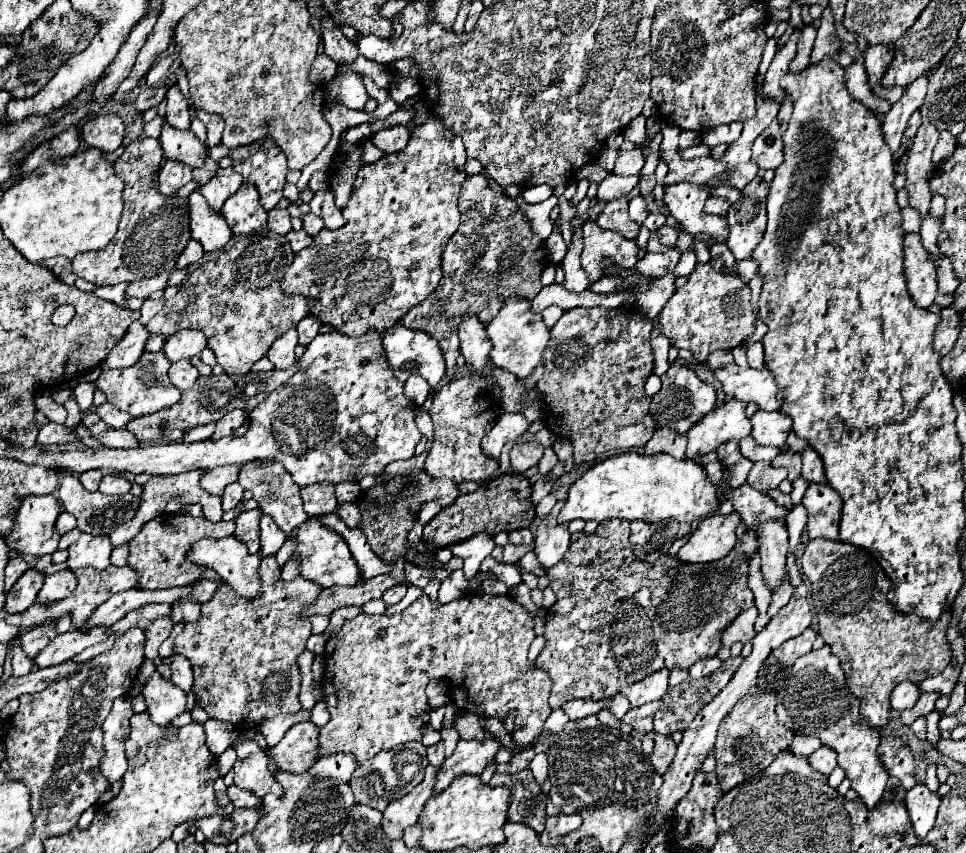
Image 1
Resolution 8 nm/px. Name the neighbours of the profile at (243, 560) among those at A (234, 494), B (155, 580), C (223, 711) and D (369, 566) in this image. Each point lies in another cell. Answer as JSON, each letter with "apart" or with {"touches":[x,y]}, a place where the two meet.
{"A":"apart","B":{"touches":[199,540]},"C":{"touches":[245,596]},"D":"apart"}

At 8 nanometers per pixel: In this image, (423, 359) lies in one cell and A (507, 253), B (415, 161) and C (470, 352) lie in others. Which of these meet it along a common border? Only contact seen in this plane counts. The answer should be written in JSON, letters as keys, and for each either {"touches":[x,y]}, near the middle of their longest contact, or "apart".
{"A":{"touches":[432,338]},"B":{"touches":[390,329]},"C":"apart"}

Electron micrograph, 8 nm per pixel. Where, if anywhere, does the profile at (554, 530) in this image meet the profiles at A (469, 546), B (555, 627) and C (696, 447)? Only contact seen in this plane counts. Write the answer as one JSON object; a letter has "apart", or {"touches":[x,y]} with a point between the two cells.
{"A":"apart","B":{"touches":[563,556]},"C":"apart"}

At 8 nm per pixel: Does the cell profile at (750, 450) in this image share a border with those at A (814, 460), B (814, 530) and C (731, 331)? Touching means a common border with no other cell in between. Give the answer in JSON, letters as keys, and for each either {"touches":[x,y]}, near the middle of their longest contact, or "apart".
{"A":"apart","B":"apart","C":"apart"}

